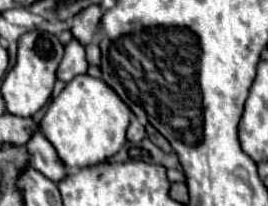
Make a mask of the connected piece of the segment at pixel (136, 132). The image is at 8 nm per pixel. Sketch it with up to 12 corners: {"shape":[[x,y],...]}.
{"shape":[[136,117],[130,119],[126,137],[132,145],[146,137],[144,127]]}

